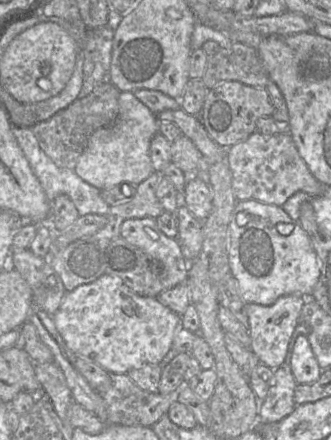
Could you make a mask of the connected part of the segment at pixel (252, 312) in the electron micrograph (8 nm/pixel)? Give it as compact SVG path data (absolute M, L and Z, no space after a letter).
M291 294L278 298L271 305L247 304L244 307L251 337L251 349L261 364L276 369L286 362L298 319L306 302L306 298Z

